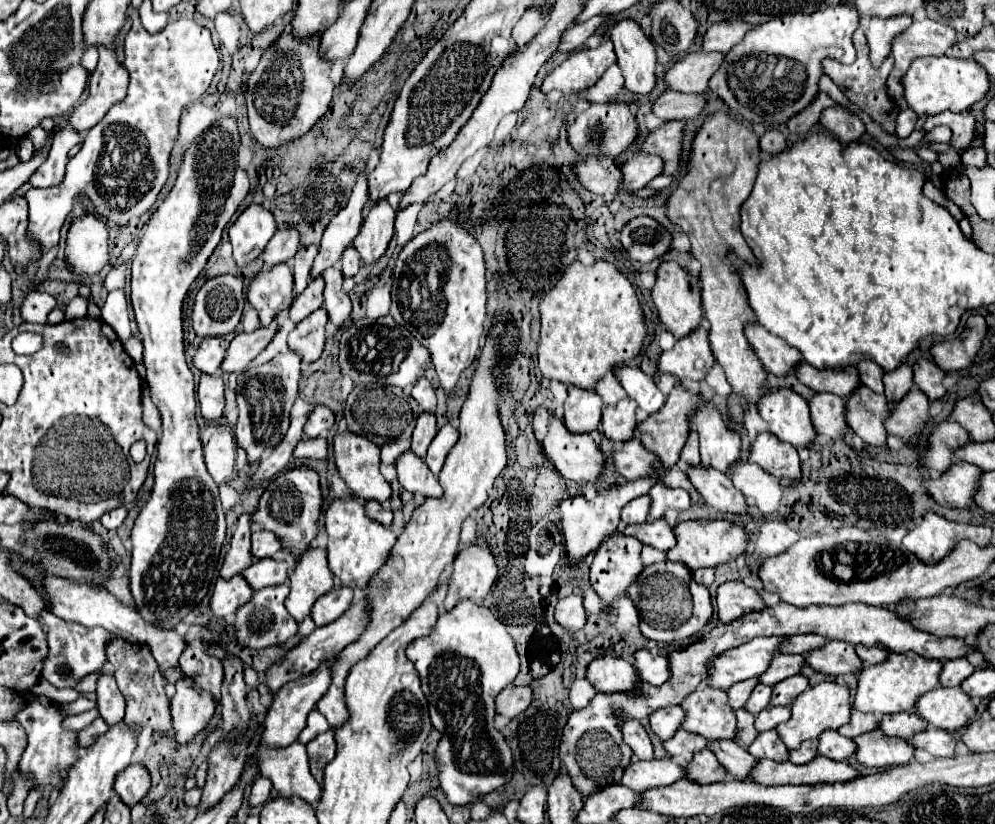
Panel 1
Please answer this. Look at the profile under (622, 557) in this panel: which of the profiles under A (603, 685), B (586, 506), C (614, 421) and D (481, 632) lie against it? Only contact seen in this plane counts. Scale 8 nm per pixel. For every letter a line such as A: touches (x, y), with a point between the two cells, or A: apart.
A: apart
B: touches (604, 540)
C: apart
D: apart

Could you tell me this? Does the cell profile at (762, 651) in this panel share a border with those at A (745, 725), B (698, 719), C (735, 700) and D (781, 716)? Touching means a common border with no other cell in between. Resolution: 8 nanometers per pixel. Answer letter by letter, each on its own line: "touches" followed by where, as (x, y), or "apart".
A: apart
B: touches (713, 687)
C: touches (740, 681)
D: apart

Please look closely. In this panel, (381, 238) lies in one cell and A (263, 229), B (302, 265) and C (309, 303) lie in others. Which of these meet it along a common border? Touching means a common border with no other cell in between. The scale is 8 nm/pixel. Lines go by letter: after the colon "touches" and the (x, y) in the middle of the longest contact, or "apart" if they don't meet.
A: apart
B: apart
C: apart

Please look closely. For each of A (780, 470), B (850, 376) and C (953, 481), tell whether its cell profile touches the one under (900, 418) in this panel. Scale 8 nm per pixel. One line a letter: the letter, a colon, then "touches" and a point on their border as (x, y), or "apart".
A: apart
B: apart
C: apart

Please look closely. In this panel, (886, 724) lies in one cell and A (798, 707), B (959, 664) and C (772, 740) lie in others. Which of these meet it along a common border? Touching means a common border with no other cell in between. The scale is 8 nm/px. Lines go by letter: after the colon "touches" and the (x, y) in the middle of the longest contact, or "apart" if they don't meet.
A: apart
B: apart
C: apart

